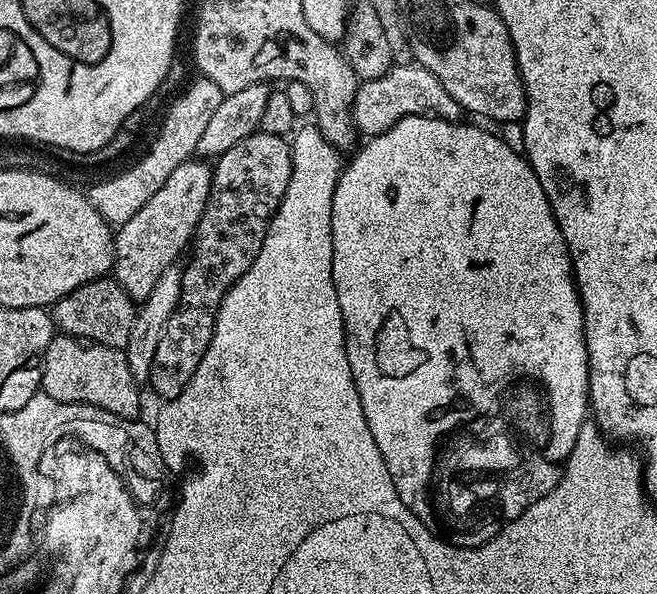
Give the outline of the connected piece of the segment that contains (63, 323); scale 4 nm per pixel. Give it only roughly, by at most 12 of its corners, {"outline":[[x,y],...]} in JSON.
{"outline":[[101,278],[51,305],[63,335],[122,350],[137,305]]}

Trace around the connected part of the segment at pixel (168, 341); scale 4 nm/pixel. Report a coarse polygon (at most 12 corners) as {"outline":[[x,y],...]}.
{"outline":[[256,131],[215,157],[147,383],[172,400],[210,346],[292,177]]}

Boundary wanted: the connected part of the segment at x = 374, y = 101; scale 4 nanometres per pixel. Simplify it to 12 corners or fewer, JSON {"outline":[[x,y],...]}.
{"outline":[[417,64],[363,81],[353,125],[368,138],[403,117],[459,121],[438,78]]}

